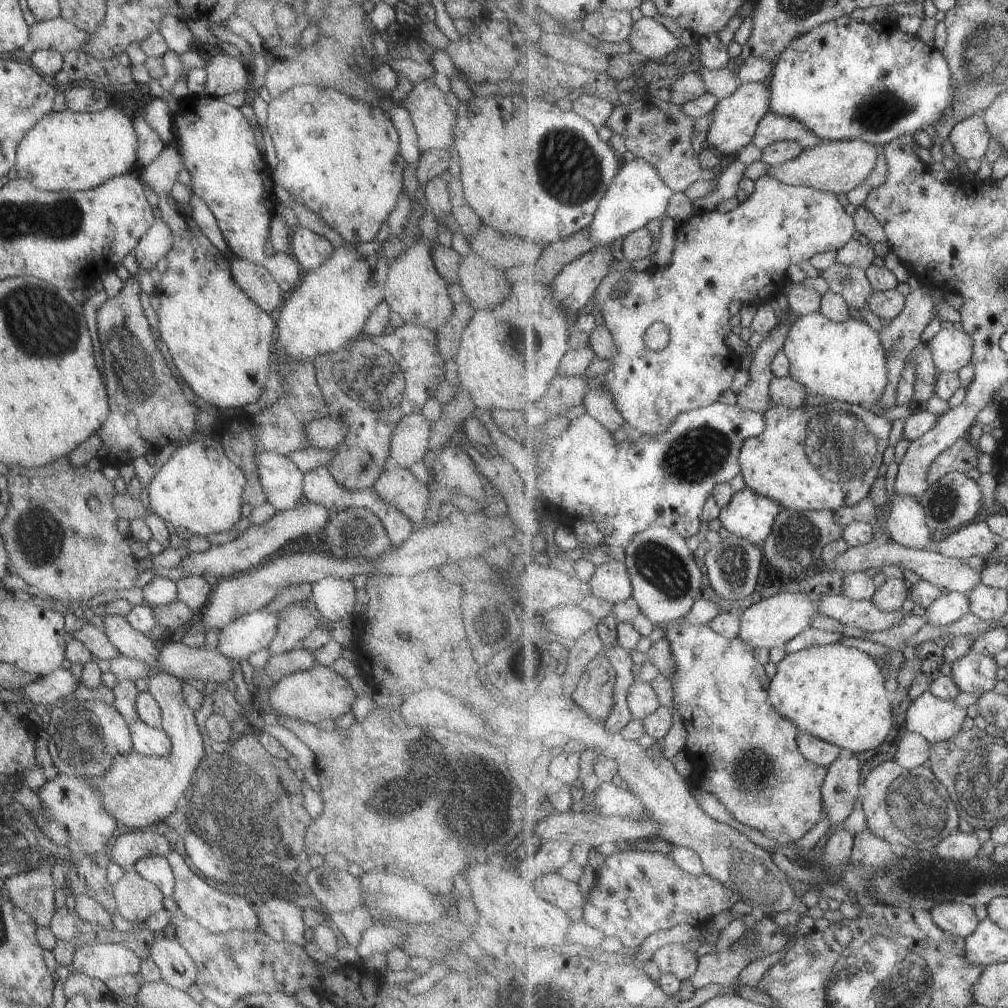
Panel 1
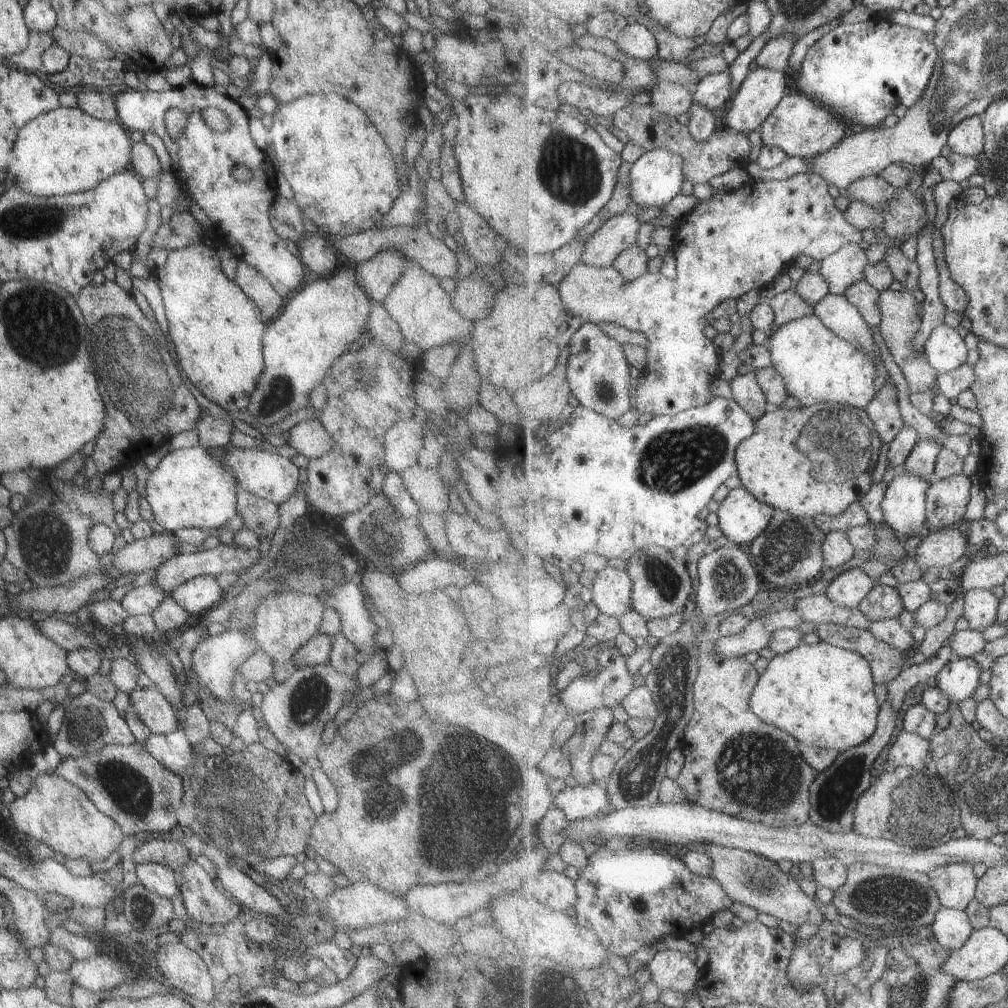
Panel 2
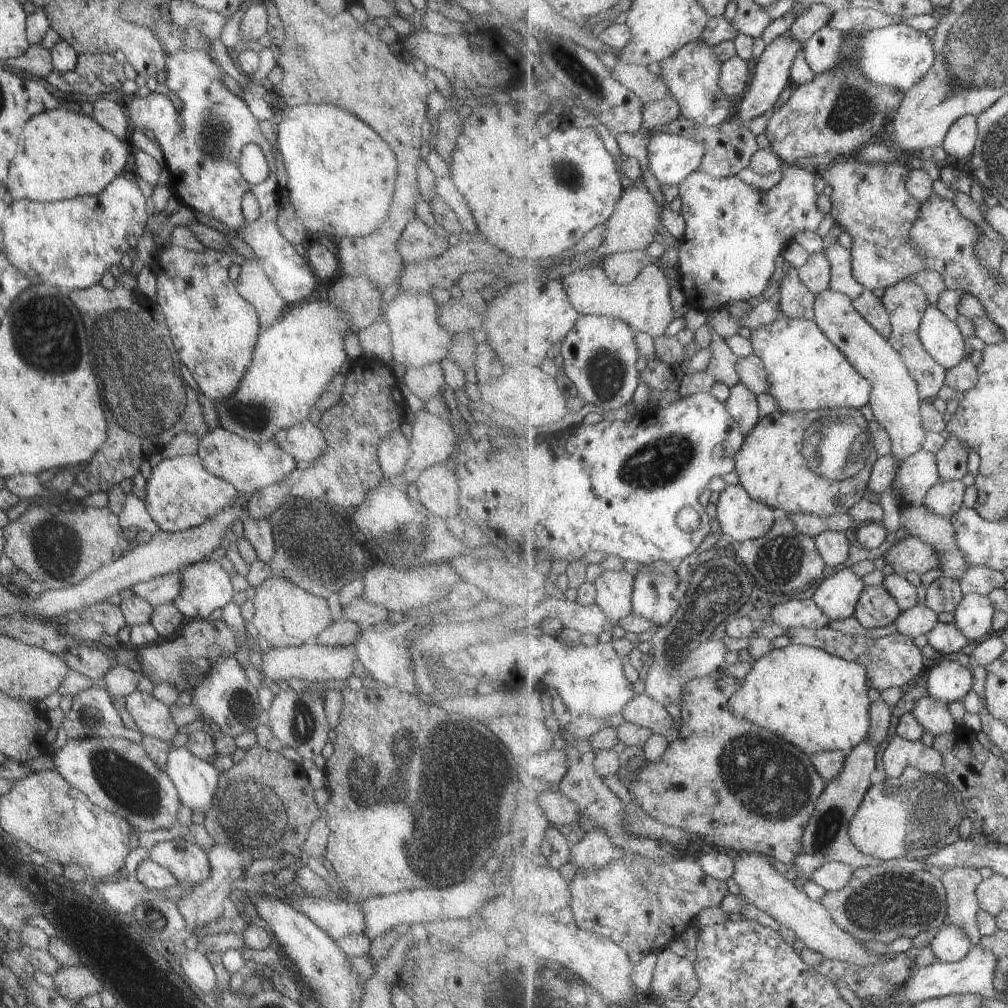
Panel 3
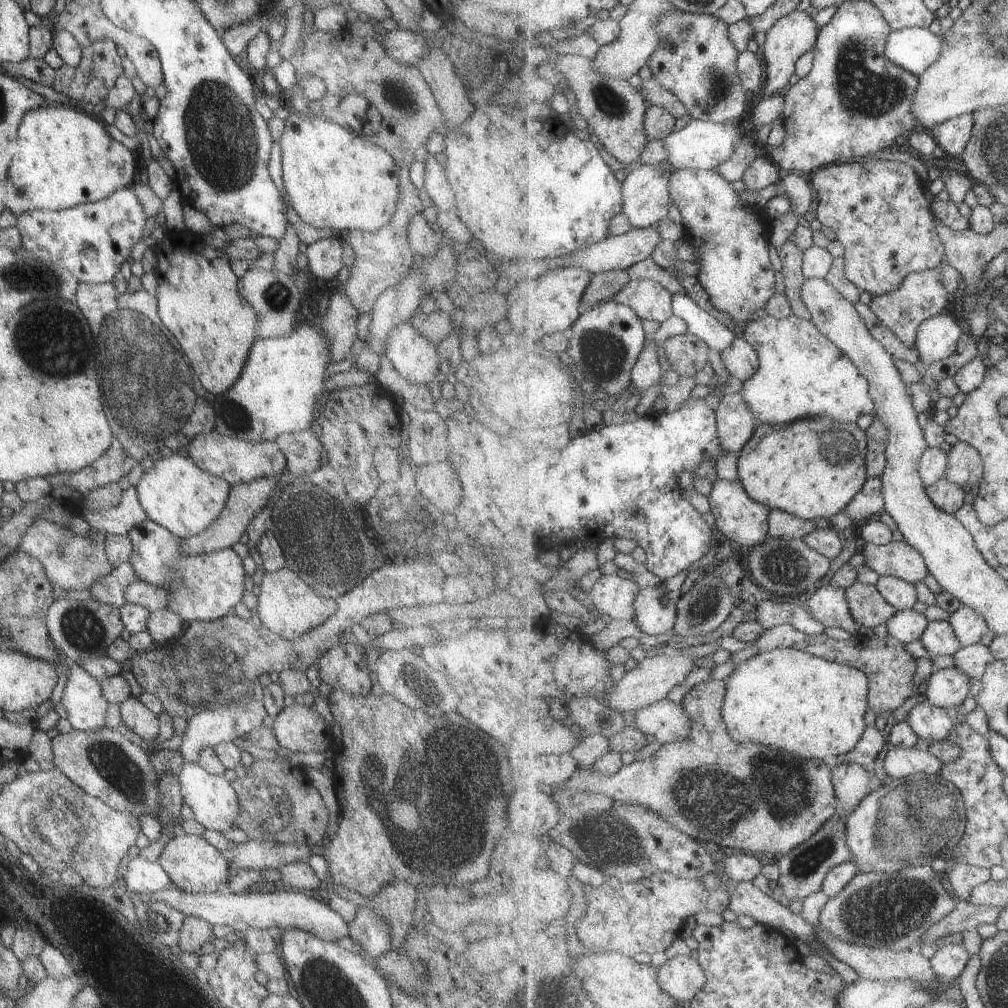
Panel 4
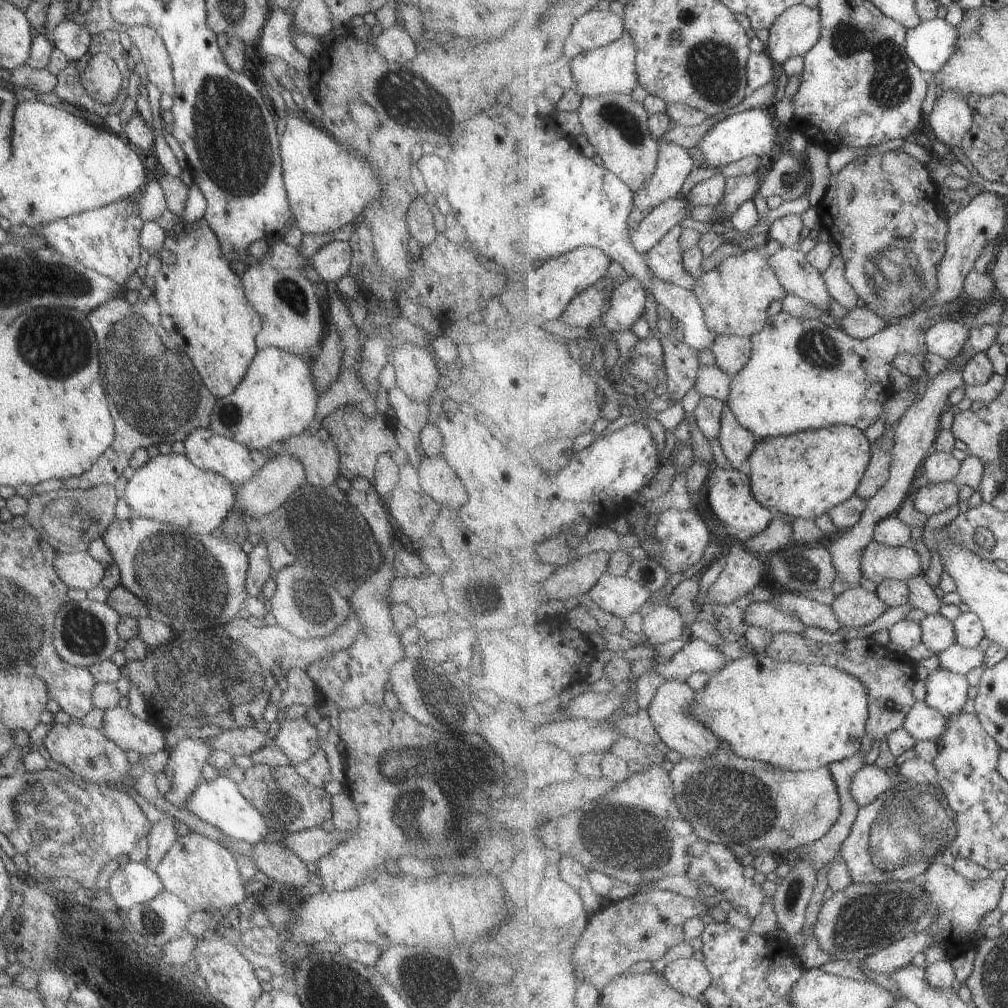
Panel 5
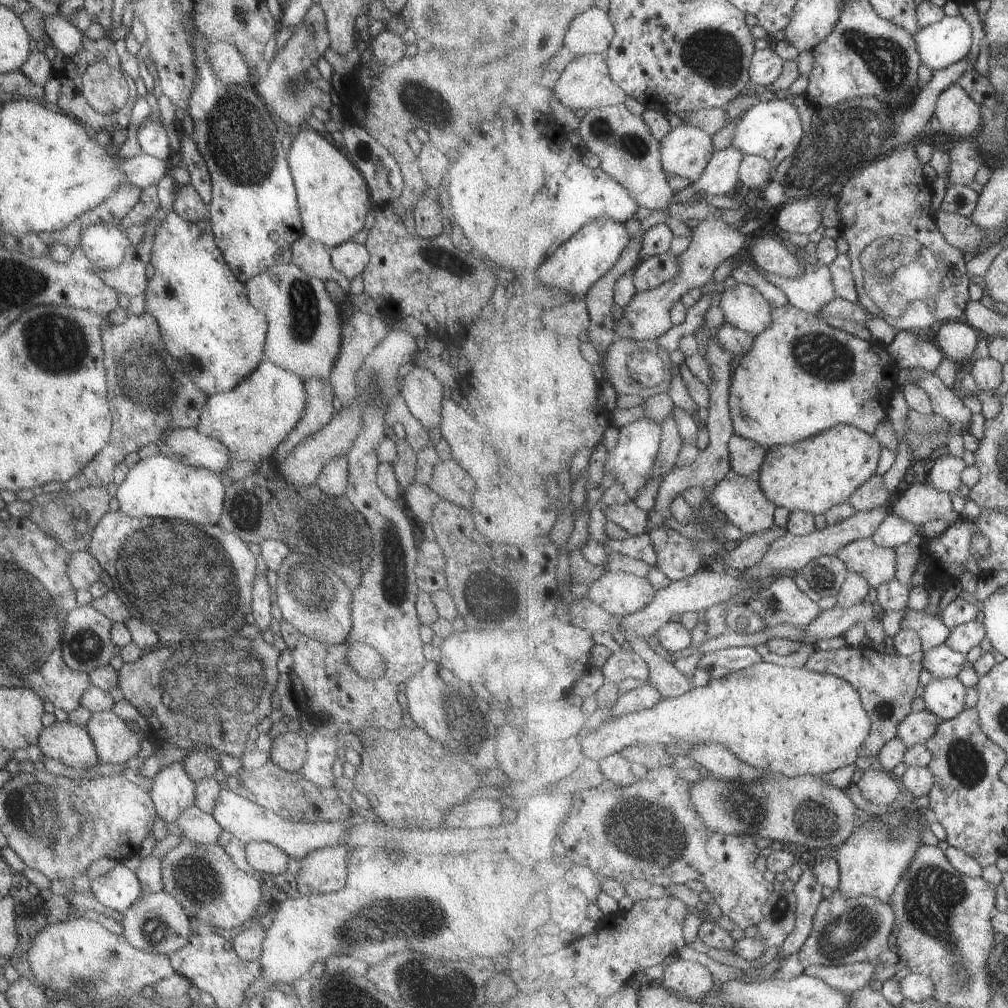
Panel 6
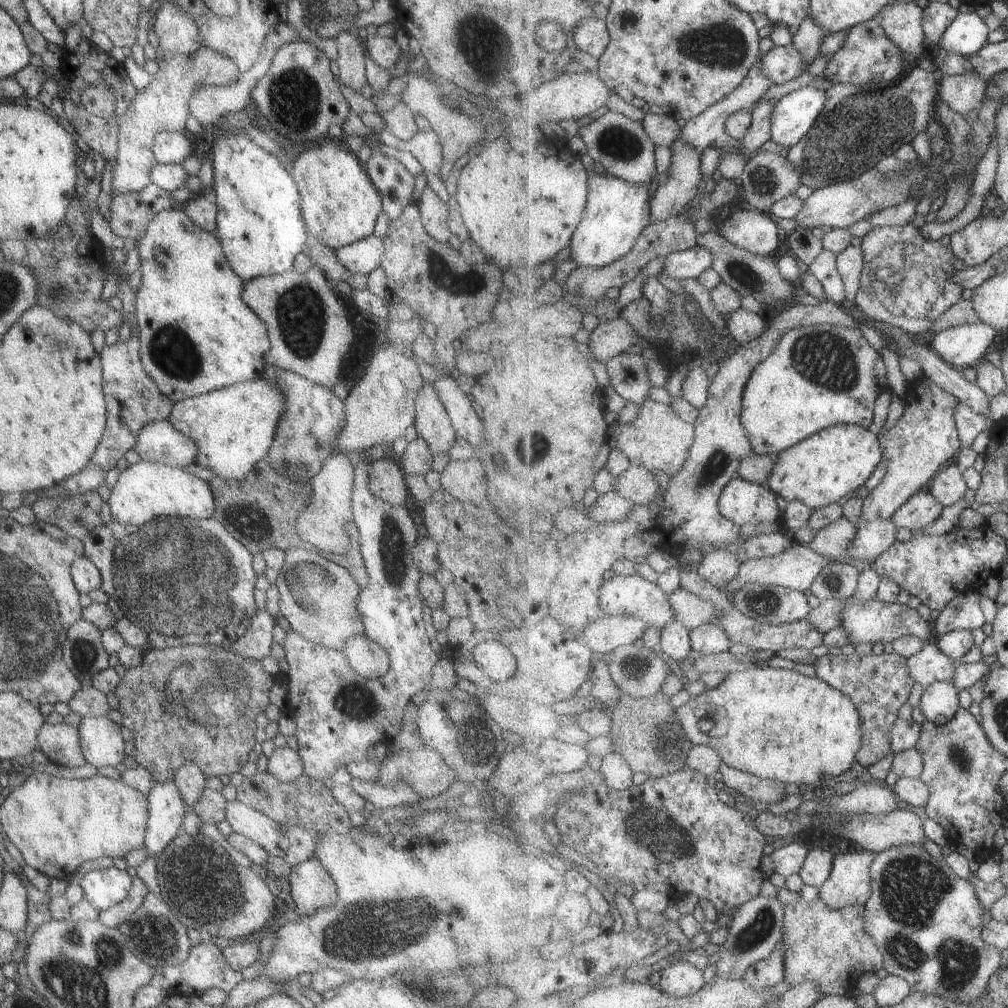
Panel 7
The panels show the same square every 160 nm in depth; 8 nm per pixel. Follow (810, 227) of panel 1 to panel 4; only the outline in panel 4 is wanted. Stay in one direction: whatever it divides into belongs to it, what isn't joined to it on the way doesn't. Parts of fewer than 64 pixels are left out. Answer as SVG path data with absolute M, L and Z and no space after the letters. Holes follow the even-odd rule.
M681 169L675 171L670 191L674 204L683 218L682 224L689 230L687 237L693 238L696 248L695 262L700 265L697 273L699 284L705 288L709 302L717 308L717 311L729 315L735 323L741 325L738 332L733 327L730 330L736 336L737 334L743 335L747 325L751 321L757 320L755 317L757 312L761 308L766 308L768 302L772 301L777 294L777 278L775 278L777 271L773 268L771 258L769 258L773 219L767 216L766 207L745 206L731 181L723 178L717 170ZM653 280L629 281L613 299L617 304L635 309L641 318L653 319L660 324L673 316L671 292Z

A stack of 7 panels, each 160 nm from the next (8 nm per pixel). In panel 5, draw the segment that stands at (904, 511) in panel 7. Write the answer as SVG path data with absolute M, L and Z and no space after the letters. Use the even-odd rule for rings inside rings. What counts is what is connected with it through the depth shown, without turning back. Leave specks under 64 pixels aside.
M954 481L946 483L921 482L911 494L916 507L927 516L939 514L959 504L959 489Z

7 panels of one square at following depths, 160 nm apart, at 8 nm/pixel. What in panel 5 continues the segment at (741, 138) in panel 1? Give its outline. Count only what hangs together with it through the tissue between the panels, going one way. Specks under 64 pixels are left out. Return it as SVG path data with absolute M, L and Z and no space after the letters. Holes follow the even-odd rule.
M804 4L791 7L769 29L768 53L783 66L791 57L804 57L820 41L821 33L819 7Z

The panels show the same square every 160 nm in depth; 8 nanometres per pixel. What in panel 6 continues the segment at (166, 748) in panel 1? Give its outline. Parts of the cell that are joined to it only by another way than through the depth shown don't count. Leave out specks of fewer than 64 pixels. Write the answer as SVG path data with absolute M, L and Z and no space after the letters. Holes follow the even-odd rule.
M223 789L217 792L215 804L211 808L211 818L217 822L222 831L229 832L233 838L237 838L241 843L247 844L253 841L267 842L283 850L284 854L291 856L291 860L303 860L305 856L312 853L317 848L323 846L341 845L341 840L345 838L347 830L351 825L339 821L327 822L289 822L265 810L261 806L250 802L247 798L242 798L234 794L231 790Z

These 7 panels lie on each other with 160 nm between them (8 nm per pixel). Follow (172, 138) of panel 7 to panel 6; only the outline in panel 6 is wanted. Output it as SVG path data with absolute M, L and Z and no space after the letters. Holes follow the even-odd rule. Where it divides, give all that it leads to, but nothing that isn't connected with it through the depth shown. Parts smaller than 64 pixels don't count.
M141 122L135 130L135 138L141 153L163 160L171 160L171 149L165 130L157 122Z

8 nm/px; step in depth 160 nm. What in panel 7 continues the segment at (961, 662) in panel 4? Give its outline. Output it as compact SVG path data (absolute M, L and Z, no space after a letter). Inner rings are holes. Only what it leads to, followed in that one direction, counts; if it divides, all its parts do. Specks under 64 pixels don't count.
M927 643L924 650L908 659L907 665L911 676L917 683L926 688L934 681L947 681L952 683L955 680L957 665L951 656L947 656L937 644Z

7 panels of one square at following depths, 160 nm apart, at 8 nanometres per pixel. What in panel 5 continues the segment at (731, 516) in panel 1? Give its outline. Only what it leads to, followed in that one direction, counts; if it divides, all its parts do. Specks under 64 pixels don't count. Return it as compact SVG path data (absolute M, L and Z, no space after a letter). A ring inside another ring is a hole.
M711 467L707 474L706 486L710 509L727 530L730 539L733 538L744 544L755 535L762 533L771 524L775 513L756 499L752 491L751 477L746 471Z

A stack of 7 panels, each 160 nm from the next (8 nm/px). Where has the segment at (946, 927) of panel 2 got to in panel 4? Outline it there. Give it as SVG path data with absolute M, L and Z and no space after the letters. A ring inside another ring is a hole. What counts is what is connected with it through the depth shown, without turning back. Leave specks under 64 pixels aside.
M947 945L939 948L930 959L935 974L945 979L956 979L963 974L969 962L969 952L959 945Z

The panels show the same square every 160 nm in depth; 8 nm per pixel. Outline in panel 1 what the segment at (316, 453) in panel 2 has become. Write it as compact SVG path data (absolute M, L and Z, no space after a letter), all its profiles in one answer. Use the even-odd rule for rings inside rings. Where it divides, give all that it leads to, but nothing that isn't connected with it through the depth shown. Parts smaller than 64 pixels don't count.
M329 415L309 421L304 426L306 439L311 447L330 451L343 440L346 430L345 422L332 419Z

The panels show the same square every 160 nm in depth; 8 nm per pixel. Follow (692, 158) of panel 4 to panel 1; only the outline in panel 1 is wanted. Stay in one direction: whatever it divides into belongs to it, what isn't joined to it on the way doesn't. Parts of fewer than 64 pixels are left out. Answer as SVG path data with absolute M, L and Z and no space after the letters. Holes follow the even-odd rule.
M639 158L623 163L589 226L594 243L596 246L611 245L615 240L624 240L628 234L647 226L651 220L661 219L667 212L673 193L672 187L652 163Z

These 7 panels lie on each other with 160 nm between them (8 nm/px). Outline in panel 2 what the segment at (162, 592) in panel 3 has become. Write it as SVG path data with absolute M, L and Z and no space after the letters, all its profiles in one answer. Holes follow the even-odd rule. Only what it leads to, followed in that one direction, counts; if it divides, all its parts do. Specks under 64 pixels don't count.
M219 543L217 547L197 550L195 553L177 553L174 557L164 560L154 571L155 574L149 584L156 586L167 596L186 580L197 575L213 575L223 572L233 572L237 574L241 568L248 568L257 558L257 549L245 550L245 548L235 548L231 543Z

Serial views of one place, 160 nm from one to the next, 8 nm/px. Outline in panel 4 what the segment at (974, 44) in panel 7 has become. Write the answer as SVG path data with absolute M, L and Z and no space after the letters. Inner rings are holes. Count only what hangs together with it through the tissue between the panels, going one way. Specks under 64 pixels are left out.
M913 27L898 31L893 30L888 38L886 53L890 61L920 77L932 64L940 60L943 49L944 35L941 31L935 33L928 27Z

